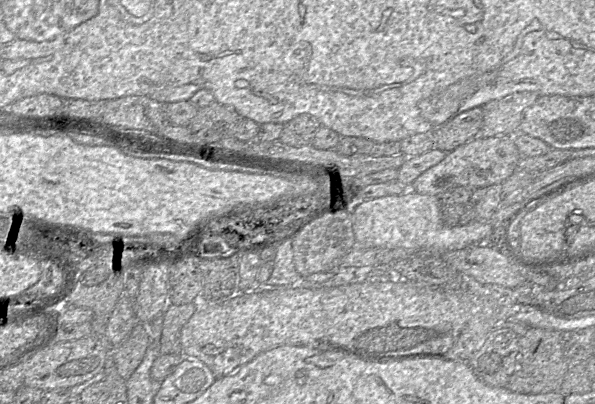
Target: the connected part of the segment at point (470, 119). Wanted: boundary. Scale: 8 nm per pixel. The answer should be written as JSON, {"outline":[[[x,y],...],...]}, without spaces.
{"outline":[[[483,108],[464,111],[438,128],[437,148],[450,152],[456,147],[480,135],[483,123]]]}

